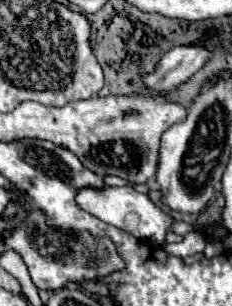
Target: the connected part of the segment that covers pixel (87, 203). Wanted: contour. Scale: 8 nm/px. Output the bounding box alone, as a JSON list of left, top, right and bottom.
[77,186,197,246]

